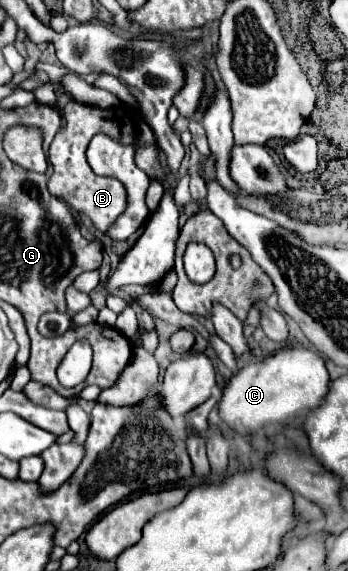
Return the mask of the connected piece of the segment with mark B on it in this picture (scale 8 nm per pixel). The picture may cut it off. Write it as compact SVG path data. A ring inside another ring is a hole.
M67 102L63 108L63 124L57 130L51 144L53 176L49 182L49 192L65 200L77 212L87 214L99 232L107 232L113 226L113 222L119 218L119 214L123 214L127 208L127 190L117 178L99 178L87 164L85 150L93 134L107 134L121 144L131 144L131 138L135 138L133 114L125 112L123 108L103 110L97 106Z

